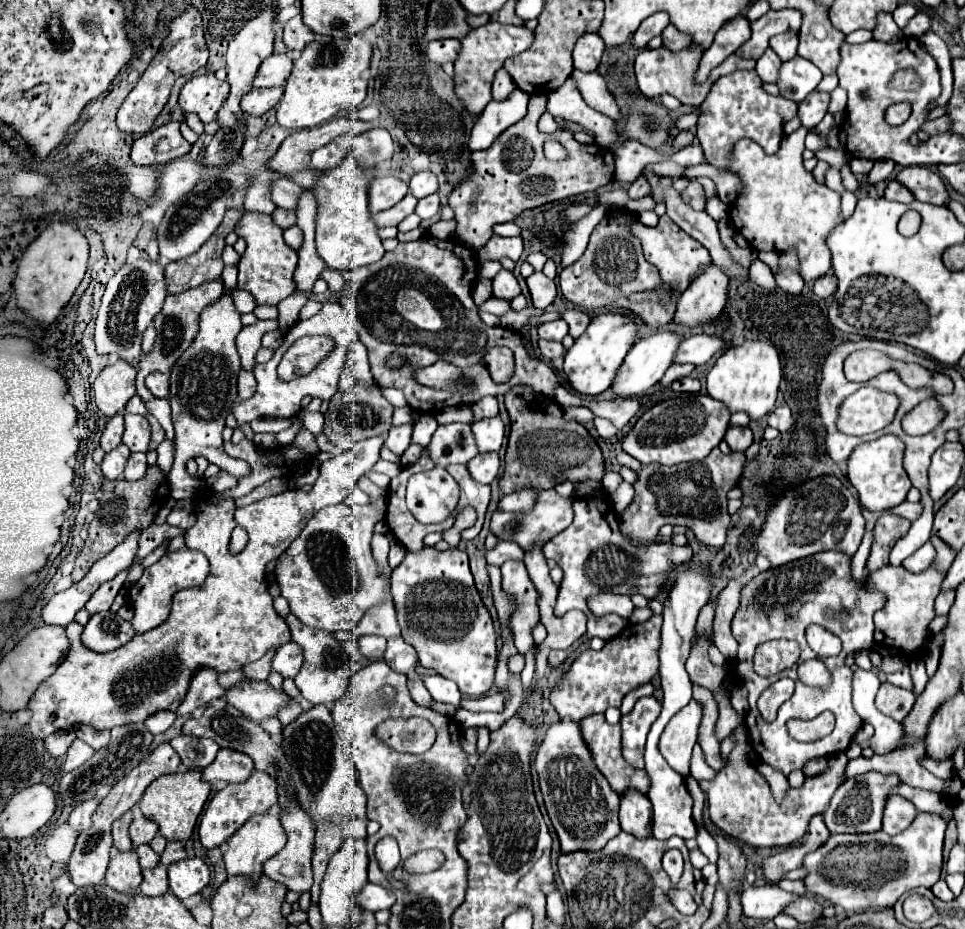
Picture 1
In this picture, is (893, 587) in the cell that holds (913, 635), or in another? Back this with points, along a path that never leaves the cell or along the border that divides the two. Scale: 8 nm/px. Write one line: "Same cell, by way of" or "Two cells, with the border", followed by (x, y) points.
Same cell, by way of (907, 610)

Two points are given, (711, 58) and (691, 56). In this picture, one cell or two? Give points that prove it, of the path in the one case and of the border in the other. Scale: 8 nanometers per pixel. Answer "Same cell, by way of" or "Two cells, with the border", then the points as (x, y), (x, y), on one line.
Two cells, with the border (704, 49), (704, 54), (701, 58), (701, 63), (698, 67), (697, 75), (695, 76)

